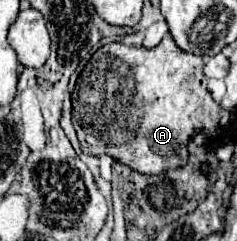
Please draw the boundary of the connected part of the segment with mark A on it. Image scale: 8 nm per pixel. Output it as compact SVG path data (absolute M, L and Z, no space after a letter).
M169 32L155 48L125 46L121 42L101 46L79 74L71 92L71 102L73 126L83 154L109 154L141 174L161 174L165 170L183 166L187 162L189 138L197 132L217 130L221 112L221 106L213 102L207 90L201 56L183 52Z

